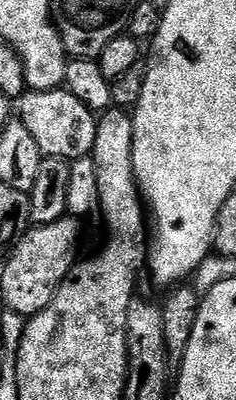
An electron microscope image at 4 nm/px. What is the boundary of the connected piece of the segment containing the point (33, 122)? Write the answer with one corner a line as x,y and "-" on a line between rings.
65,88
57,90
28,89
17,102
18,121
29,128
37,148
48,158
63,158
73,163
82,158
90,158
93,152
93,140
97,140
99,118
96,111
89,109
73,92

